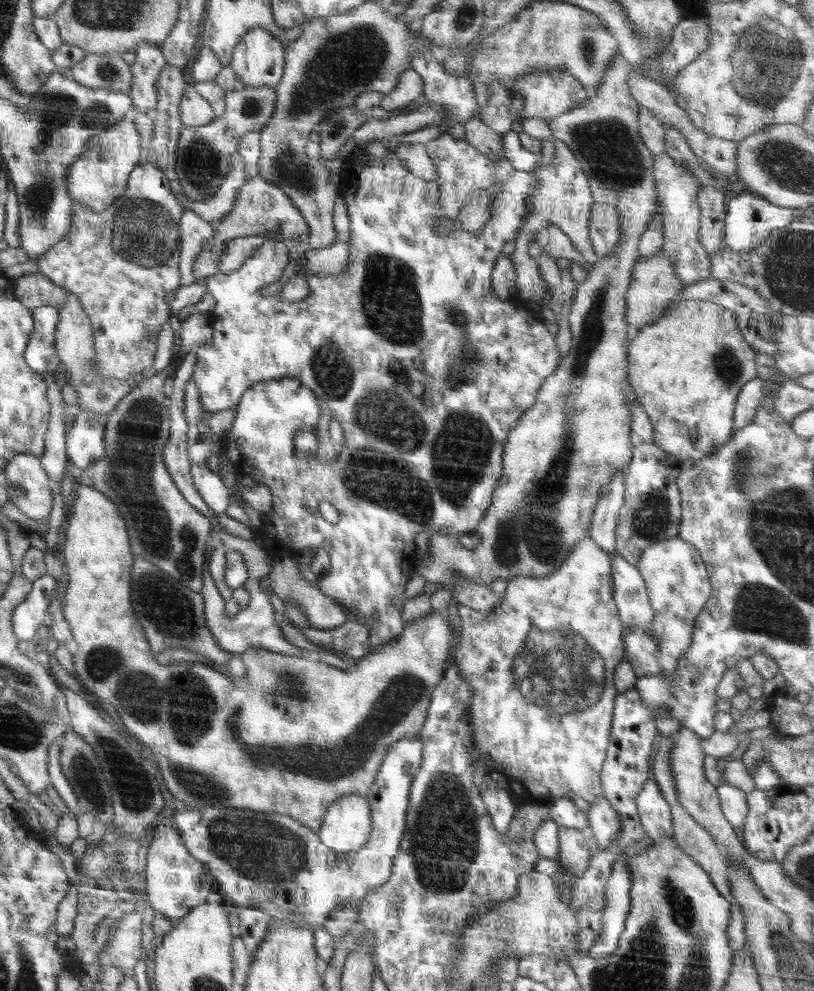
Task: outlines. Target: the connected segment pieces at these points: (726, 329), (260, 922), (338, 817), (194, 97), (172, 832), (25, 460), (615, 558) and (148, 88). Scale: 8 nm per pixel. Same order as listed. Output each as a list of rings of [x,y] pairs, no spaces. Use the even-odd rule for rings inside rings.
[[[686,299],[683,301],[672,300],[668,305],[669,310],[665,315],[662,315],[655,323],[644,327],[638,331],[636,337],[627,343],[628,353],[628,375],[629,386],[637,397],[638,403],[644,407],[648,413],[648,417],[652,423],[654,435],[652,435],[653,443],[658,445],[665,453],[672,454],[680,462],[701,460],[716,454],[716,450],[720,450],[730,438],[733,436],[733,415],[735,402],[740,392],[740,389],[753,378],[757,377],[756,357],[757,352],[744,340],[741,330],[738,328],[738,323],[734,313],[719,304],[707,300]]]
[[[256,907],[236,908],[236,912],[240,938],[242,938],[244,947],[252,956],[253,960],[255,952],[260,947],[260,943],[266,937],[266,931],[270,927],[272,917]]]
[[[352,793],[337,798],[336,802],[333,802],[324,813],[323,823],[316,832],[319,835],[319,840],[330,850],[333,849],[336,856],[341,852],[360,850],[372,832],[370,809],[367,797],[362,794]]]
[[[188,85],[179,104],[182,126],[204,126],[216,118],[210,103],[198,94],[195,86]]]
[[[156,826],[154,840],[148,849],[146,864],[145,899],[154,911],[160,912],[164,918],[175,924],[186,917],[192,908],[204,906],[208,902],[207,896],[214,890],[214,878],[199,860],[196,860],[190,851],[186,850],[181,833],[172,827]]]
[[[20,454],[2,470],[8,501],[32,520],[48,519],[53,507],[51,482],[35,455]]]
[[[614,552],[610,555],[613,578],[613,599],[626,630],[639,626],[649,630],[653,614],[644,579],[636,565],[628,563]]]
[[[140,45],[135,53],[134,62],[129,65],[130,73],[132,73],[132,91],[129,92],[129,95],[133,106],[144,114],[151,114],[158,104],[158,78],[166,65],[165,58],[156,45]]]

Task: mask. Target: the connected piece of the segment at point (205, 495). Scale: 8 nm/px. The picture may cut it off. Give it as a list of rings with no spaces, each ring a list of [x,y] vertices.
[[[193,464],[190,467],[195,488],[209,509],[214,513],[225,513],[230,505],[231,495],[219,475],[206,466]]]

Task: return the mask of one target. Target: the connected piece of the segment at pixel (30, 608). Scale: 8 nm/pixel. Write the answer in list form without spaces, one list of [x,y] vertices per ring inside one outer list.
[[[48,573],[42,574],[31,585],[31,592],[15,609],[12,622],[18,640],[28,642],[38,631],[44,629],[45,617],[50,615],[51,601],[57,596],[57,580]]]

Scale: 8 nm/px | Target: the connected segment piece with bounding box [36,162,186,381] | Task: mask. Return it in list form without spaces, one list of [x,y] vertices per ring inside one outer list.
[[[139,163],[131,173],[126,192],[110,208],[100,212],[74,202],[71,228],[66,236],[37,258],[40,272],[56,286],[63,286],[75,294],[81,309],[88,315],[93,328],[97,374],[128,381],[138,373],[149,371],[152,366],[160,327],[172,315],[164,298],[180,284],[180,220],[185,209],[182,200],[176,199],[172,192],[164,172],[154,163]]]

